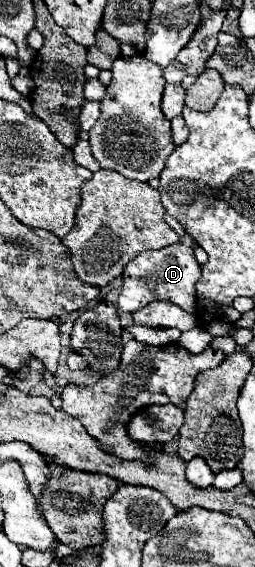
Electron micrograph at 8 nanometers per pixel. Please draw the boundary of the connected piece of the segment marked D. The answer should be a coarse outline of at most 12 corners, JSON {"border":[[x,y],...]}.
{"border":[[189,245],[143,251],[123,271],[119,309],[169,299],[195,313],[201,265]]}

